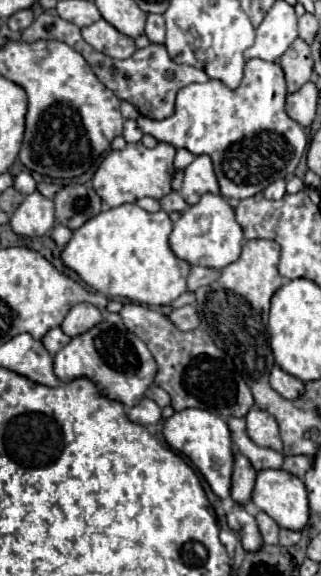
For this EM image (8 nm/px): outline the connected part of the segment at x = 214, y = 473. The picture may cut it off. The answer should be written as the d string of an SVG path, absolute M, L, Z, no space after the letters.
M184 409L174 413L170 419L164 421L164 439L166 443L188 455L190 461L198 467L198 471L208 481L210 489L220 497L230 495L230 475L232 475L232 439L228 425L222 417L204 411L204 409Z

